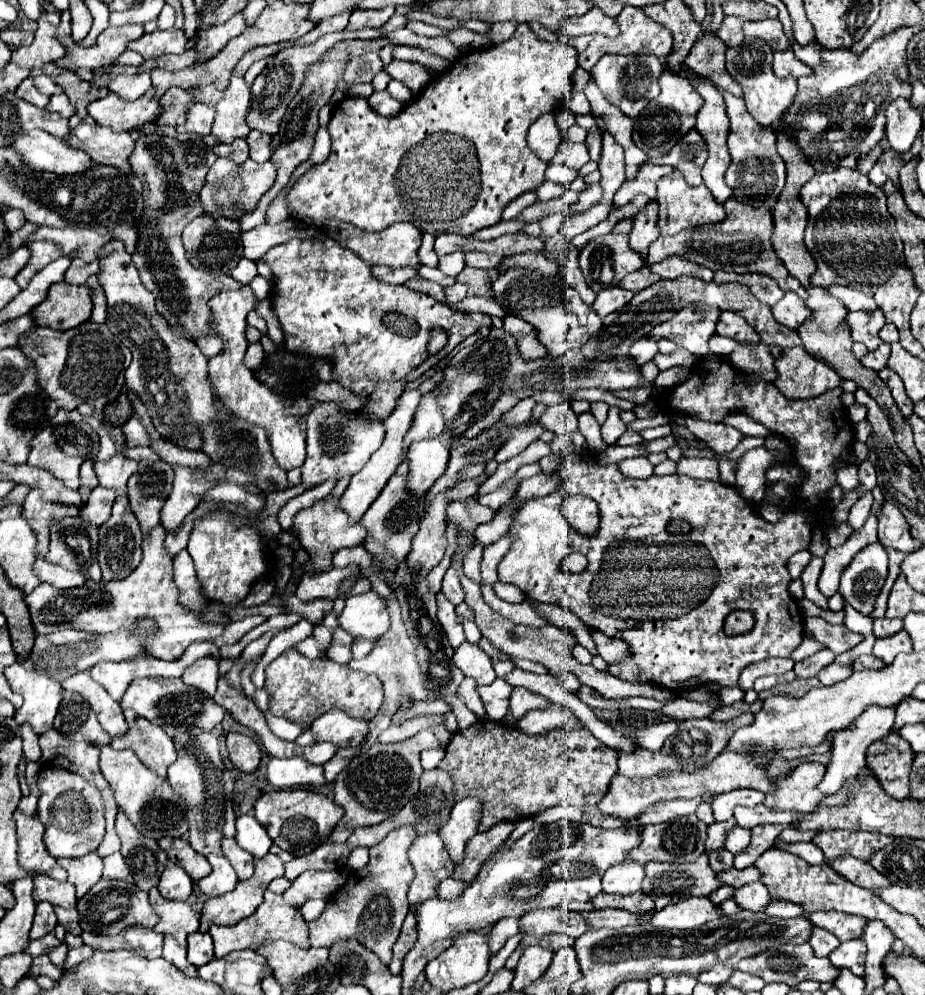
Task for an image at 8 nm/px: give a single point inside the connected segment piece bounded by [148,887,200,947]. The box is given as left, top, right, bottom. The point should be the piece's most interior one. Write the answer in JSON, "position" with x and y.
{"position":[176,917]}

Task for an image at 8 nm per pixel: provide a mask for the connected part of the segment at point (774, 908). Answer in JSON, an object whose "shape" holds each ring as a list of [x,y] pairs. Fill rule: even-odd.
{"shape":[[[772,901],[768,905],[766,913],[772,915],[772,917],[784,917],[784,919],[788,919],[788,917],[800,917],[800,915],[804,915],[804,907],[798,905],[798,903],[788,903],[788,901]]]}

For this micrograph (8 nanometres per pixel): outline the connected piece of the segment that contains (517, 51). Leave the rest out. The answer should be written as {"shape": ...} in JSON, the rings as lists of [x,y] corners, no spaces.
{"shape":[[[522,23],[516,27],[512,39],[500,45],[460,55],[450,71],[428,83],[424,91],[396,117],[378,115],[362,97],[346,97],[336,107],[328,123],[328,133],[332,137],[330,157],[324,163],[314,165],[304,177],[300,177],[300,181],[286,197],[292,217],[318,227],[324,219],[334,217],[364,231],[382,231],[396,221],[410,221],[412,211],[404,207],[404,199],[400,199],[400,191],[396,191],[396,171],[400,171],[400,159],[404,159],[404,155],[408,155],[408,151],[412,151],[416,143],[424,143],[428,135],[460,135],[460,139],[468,139],[468,143],[476,147],[476,159],[480,159],[480,195],[476,195],[476,203],[472,203],[472,207],[468,207],[468,211],[464,211],[460,219],[452,219],[452,223],[444,223],[444,227],[428,227],[428,233],[456,233],[470,237],[484,227],[500,223],[500,215],[510,201],[528,191],[536,191],[544,183],[544,171],[548,163],[544,163],[530,151],[526,143],[526,131],[540,115],[554,111],[558,103],[570,99],[572,75],[576,67],[576,47],[564,45],[560,41],[542,41],[526,23]]]}

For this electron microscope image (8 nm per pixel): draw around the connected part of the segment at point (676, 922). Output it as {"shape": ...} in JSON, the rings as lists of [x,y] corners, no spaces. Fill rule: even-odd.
{"shape":[[[690,897],[686,901],[674,903],[656,911],[652,925],[662,929],[694,929],[722,915],[722,907],[710,897]]]}

